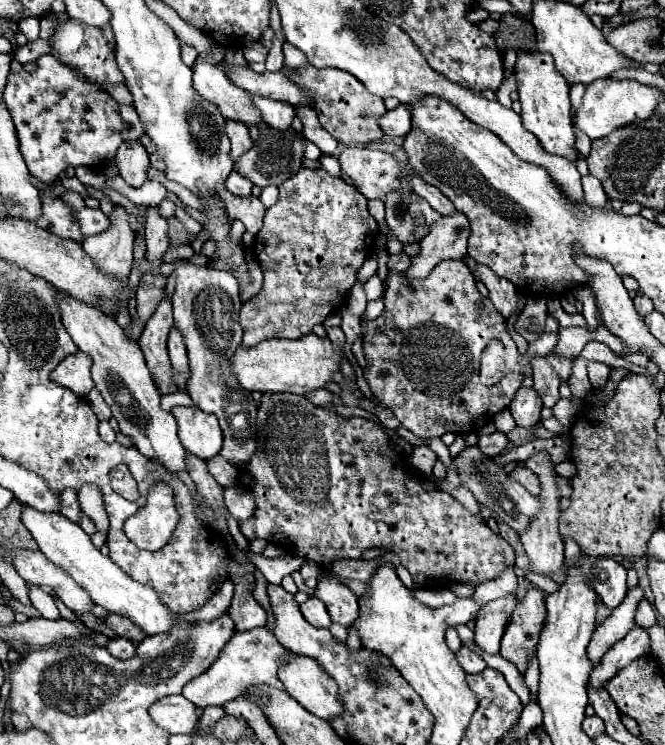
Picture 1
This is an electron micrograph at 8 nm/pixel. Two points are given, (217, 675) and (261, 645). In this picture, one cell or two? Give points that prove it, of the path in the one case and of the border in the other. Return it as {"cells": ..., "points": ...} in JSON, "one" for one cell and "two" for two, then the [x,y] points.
{"cells":"one","points":[[256,663]]}

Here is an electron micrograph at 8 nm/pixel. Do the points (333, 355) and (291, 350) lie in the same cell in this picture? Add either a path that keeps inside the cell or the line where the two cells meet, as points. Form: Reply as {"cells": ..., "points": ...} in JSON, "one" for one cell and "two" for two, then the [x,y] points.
{"cells":"one","points":[[330,362]]}

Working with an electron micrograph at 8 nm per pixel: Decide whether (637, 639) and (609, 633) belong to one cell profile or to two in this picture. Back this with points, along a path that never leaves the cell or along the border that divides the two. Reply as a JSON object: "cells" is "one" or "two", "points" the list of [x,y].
{"cells":"two","points":[[593,667],[597,667],[601,663],[602,656],[605,656],[605,653],[614,644],[625,638],[637,626]]}

